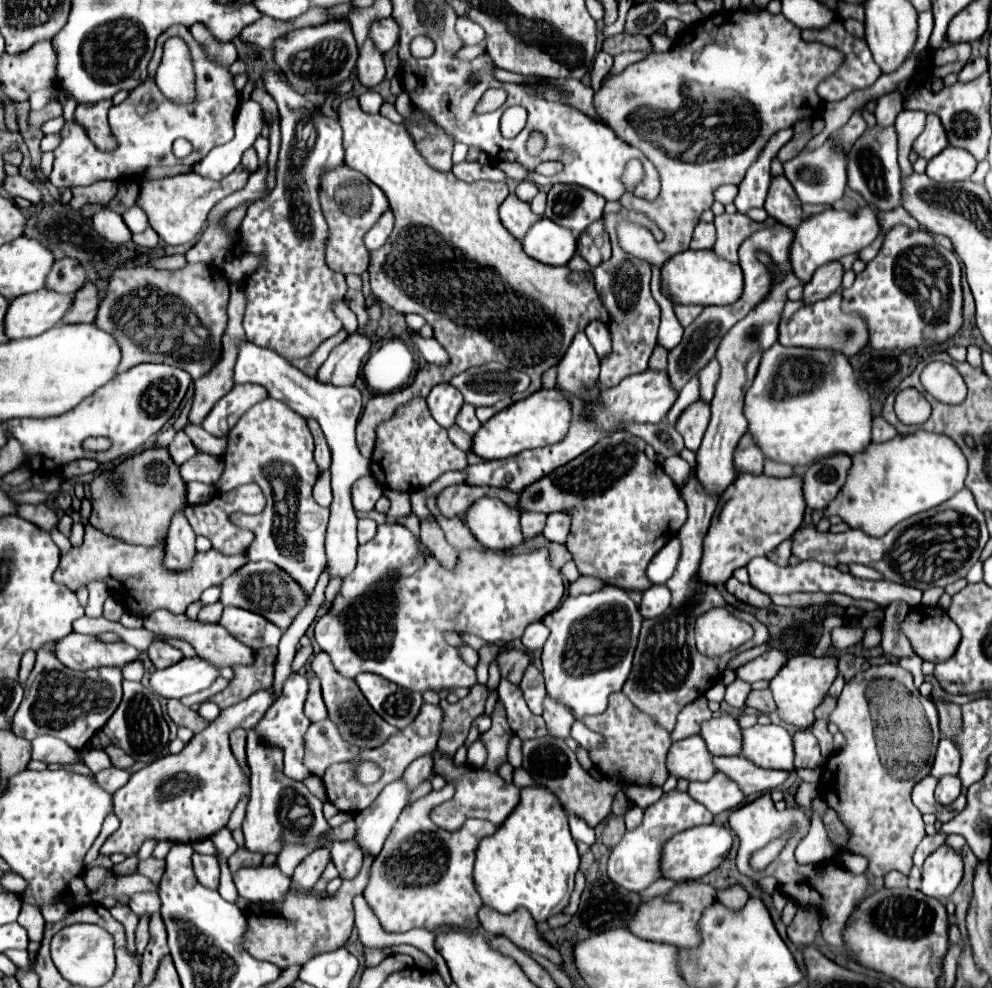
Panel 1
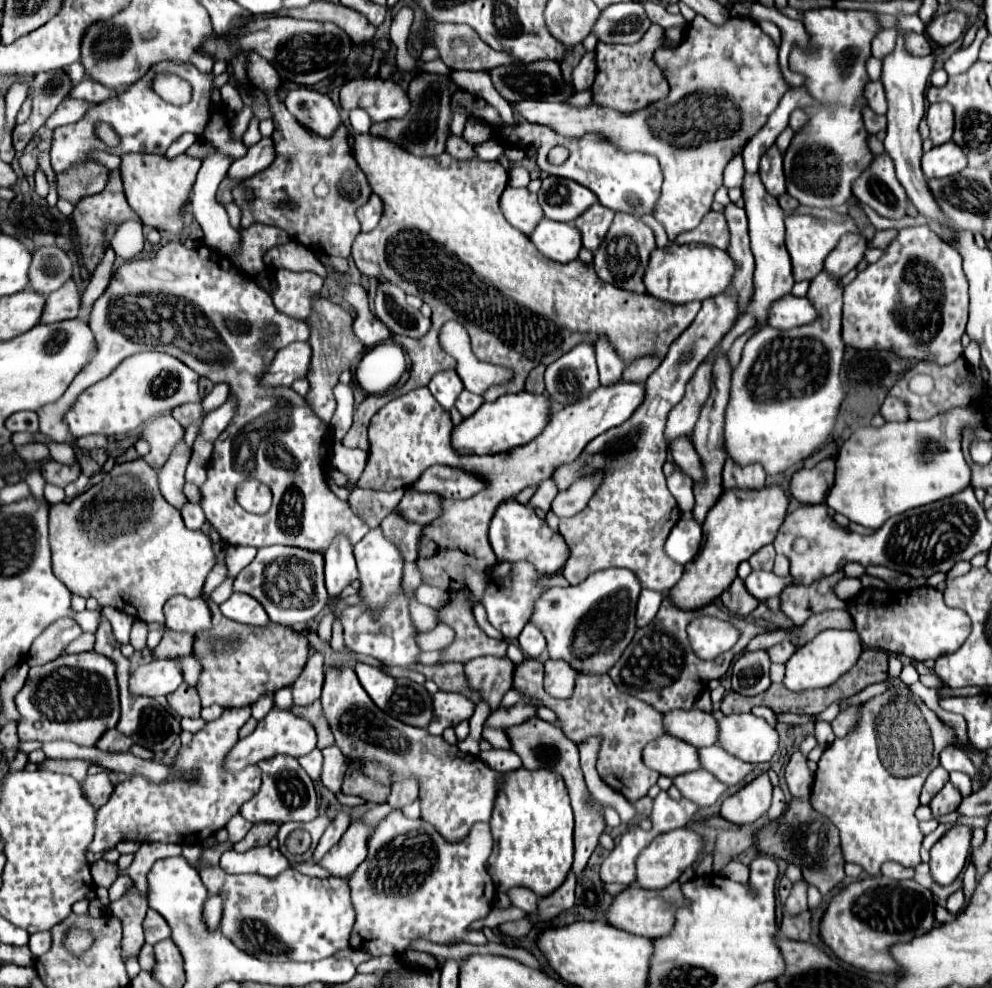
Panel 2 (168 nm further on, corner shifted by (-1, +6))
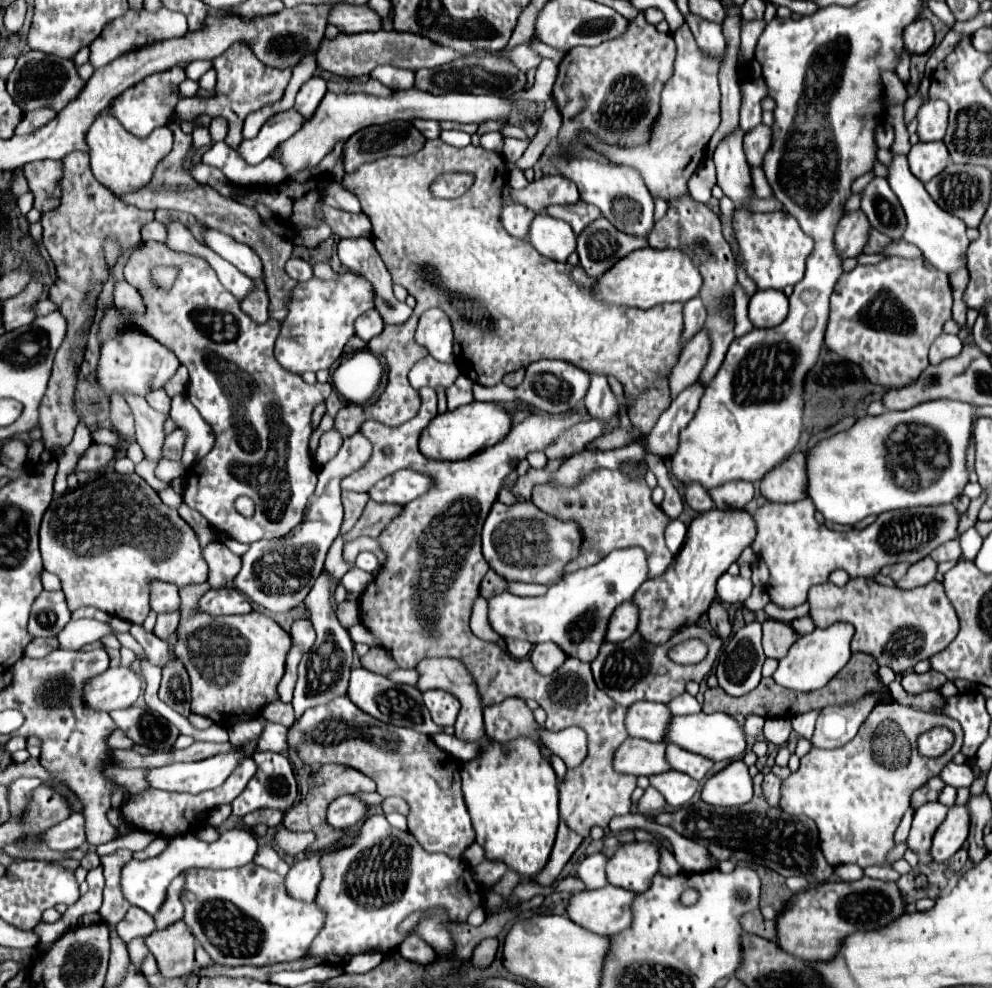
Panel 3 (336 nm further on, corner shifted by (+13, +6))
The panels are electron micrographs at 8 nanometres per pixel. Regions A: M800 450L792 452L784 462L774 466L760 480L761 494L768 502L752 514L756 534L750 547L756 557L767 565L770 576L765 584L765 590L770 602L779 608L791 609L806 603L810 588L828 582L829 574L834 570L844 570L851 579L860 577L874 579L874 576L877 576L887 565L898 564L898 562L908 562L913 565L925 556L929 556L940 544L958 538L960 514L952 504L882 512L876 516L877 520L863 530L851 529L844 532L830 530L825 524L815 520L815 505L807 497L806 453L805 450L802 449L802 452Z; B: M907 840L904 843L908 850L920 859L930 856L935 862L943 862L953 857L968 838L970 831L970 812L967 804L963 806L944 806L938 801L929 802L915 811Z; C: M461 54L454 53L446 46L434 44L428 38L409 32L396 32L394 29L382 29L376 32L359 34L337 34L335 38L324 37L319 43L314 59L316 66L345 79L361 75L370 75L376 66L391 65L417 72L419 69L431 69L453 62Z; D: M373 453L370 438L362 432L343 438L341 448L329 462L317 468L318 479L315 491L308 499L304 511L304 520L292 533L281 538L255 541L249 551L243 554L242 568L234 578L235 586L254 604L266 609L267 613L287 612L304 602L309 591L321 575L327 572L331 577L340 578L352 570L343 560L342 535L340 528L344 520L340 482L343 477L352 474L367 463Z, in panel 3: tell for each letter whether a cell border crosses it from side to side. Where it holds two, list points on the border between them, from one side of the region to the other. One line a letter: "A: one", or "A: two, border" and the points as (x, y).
A: two, border (806, 497), (792, 502), (768, 502)
B: two, border (948, 808), (946, 816), (933, 835), (929, 855)
C: one
D: two, border (340, 533), (327, 550), (323, 563), (325, 571)

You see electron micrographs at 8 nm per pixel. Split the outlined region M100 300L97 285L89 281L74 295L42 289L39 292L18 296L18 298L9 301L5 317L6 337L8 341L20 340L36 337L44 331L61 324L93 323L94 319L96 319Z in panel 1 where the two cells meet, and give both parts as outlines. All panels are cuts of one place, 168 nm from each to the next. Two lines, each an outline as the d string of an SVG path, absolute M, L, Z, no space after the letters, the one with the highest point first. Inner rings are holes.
M87 281L78 292L74 293L73 304L69 312L62 317L61 324L93 323L100 300L97 285Z
M47 289L14 298L9 301L5 317L8 341L36 337L61 325L62 317L72 304L73 295Z

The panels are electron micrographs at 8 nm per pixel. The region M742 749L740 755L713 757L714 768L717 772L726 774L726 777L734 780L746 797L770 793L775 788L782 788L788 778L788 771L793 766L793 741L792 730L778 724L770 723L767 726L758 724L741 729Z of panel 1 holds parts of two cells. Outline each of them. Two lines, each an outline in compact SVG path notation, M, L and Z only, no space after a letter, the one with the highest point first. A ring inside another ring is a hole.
M758 724L741 729L742 749L739 756L746 757L762 768L792 771L792 730L778 724Z
M739 755L713 757L713 764L717 772L734 780L749 798L782 788L789 775L784 770L762 768Z

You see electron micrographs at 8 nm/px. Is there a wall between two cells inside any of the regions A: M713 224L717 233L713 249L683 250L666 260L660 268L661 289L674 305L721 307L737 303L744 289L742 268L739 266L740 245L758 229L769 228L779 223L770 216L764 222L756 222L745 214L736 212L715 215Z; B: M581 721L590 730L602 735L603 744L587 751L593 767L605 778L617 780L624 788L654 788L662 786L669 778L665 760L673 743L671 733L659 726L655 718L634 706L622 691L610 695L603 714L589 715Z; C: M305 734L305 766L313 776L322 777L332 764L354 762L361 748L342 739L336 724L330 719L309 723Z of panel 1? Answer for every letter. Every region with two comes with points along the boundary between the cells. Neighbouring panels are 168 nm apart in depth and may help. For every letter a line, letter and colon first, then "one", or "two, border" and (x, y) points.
A: two, border (712, 250), (724, 259), (738, 263)
B: one
C: one

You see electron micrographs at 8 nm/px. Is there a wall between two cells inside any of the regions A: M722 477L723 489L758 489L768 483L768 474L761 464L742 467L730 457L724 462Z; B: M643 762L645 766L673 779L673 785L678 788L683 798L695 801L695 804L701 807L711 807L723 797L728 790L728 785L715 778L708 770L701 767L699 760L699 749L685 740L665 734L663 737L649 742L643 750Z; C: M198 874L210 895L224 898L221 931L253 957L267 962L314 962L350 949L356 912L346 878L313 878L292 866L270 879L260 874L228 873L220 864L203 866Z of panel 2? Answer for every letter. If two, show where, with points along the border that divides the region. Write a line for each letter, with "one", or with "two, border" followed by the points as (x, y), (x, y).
A: one
B: two, border (701, 767), (678, 775), (673, 779)
C: one

